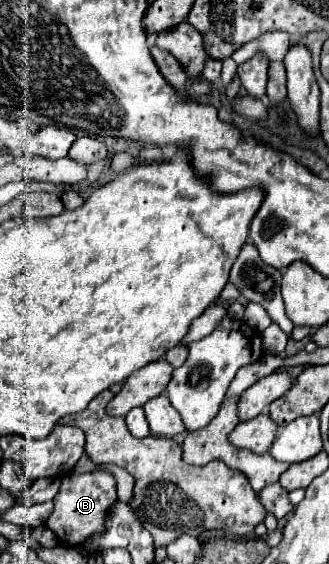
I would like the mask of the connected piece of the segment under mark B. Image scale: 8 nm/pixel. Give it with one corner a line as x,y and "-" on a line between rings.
94,471
84,475
66,475
62,479
62,487
54,499
54,511
46,521
46,527
54,531
58,543
66,547
80,547
84,545
94,533
102,533
104,521
112,505
118,501
116,497
116,479
110,471

